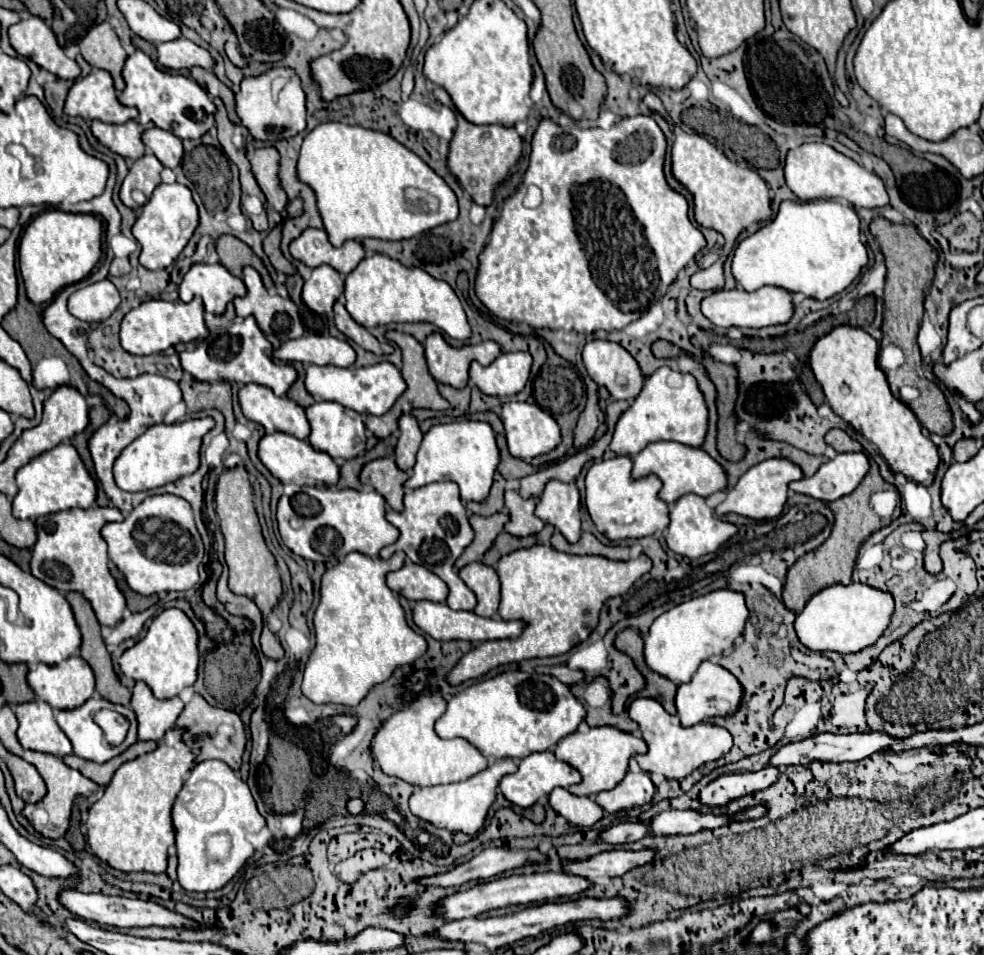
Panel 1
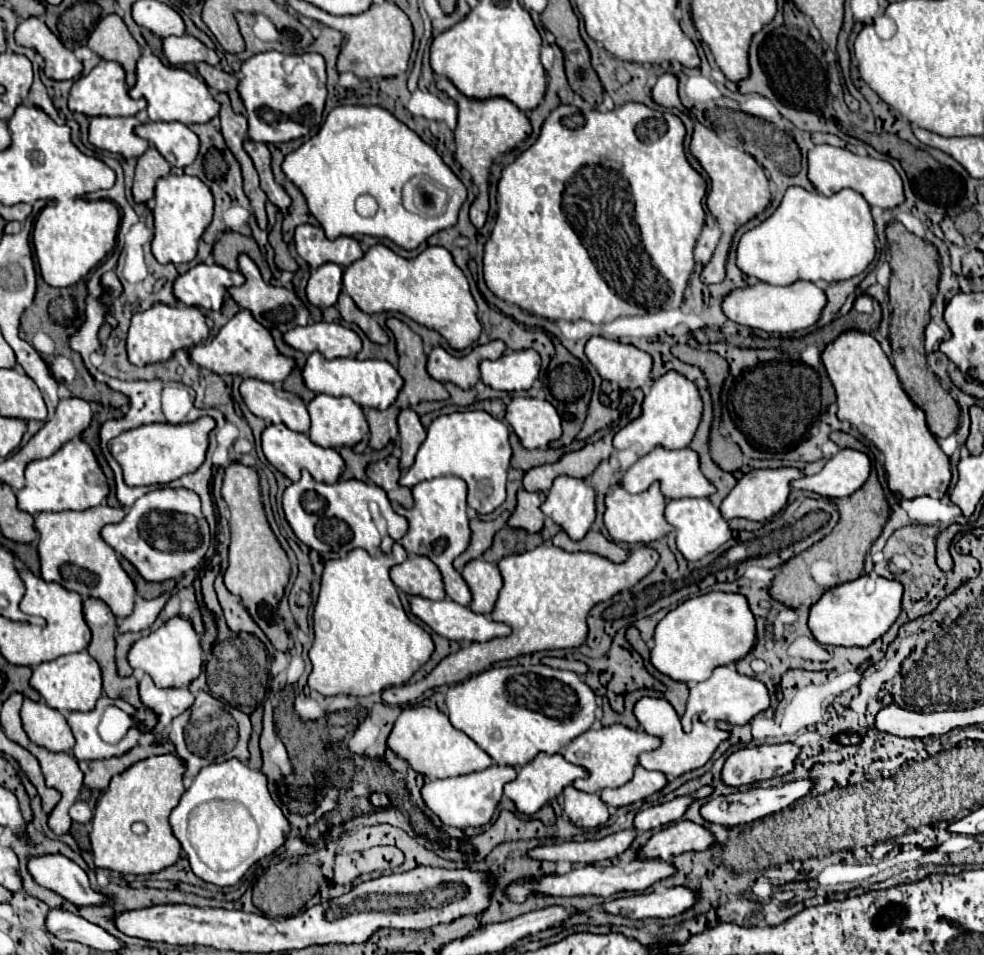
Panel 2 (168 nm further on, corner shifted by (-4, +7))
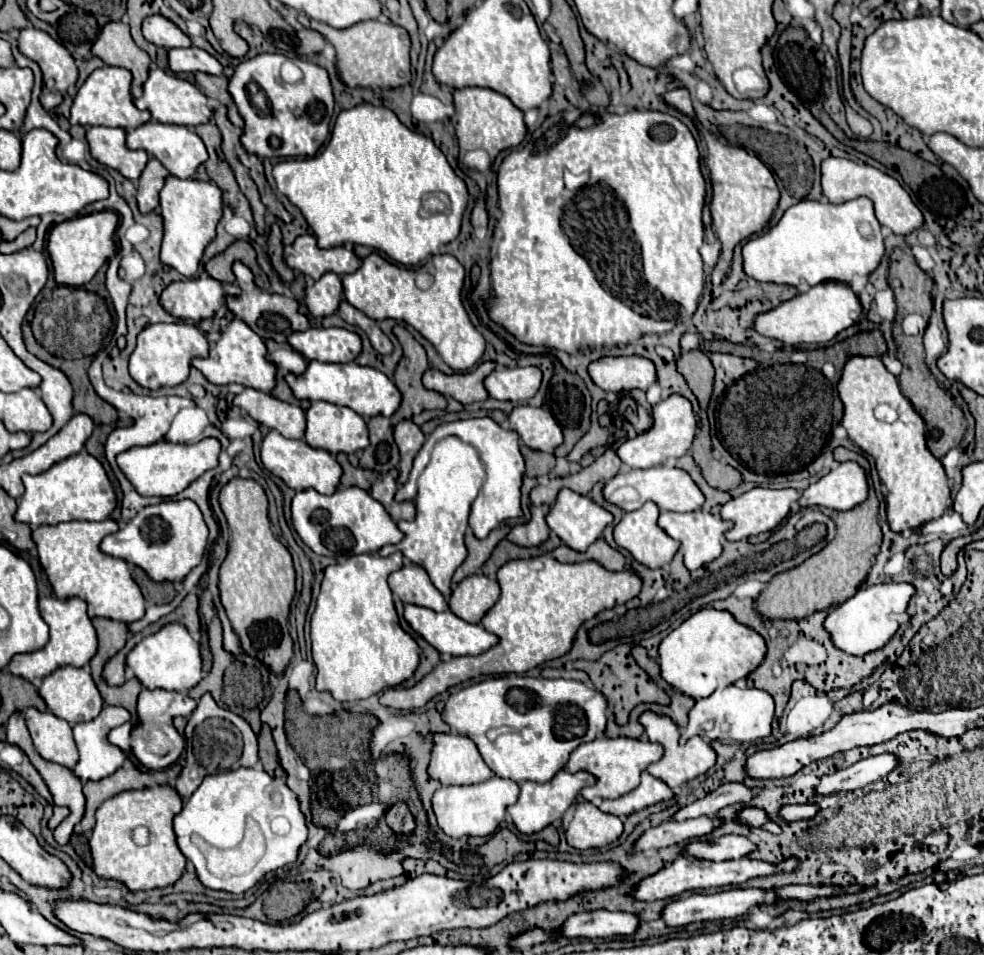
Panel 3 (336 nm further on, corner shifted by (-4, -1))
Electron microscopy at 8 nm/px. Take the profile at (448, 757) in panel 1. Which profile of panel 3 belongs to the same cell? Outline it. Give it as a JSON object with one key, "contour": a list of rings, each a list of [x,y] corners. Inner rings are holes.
{"contour":[[[432,734],[434,746],[430,752],[430,764],[428,764],[428,776],[442,782],[442,784],[478,784],[488,778],[492,778],[492,770],[482,760],[476,744],[468,736],[460,734]]]}

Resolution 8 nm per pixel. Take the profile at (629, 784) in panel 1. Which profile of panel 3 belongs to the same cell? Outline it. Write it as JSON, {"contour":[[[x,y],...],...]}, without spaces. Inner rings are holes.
{"contour":[[[642,772],[642,780],[640,780],[638,788],[634,788],[632,792],[624,794],[616,800],[602,800],[600,810],[606,814],[614,814],[614,816],[628,816],[632,812],[638,812],[638,810],[650,806],[650,804],[670,800],[672,796],[674,796],[672,790],[664,782],[650,776],[648,772]]]}

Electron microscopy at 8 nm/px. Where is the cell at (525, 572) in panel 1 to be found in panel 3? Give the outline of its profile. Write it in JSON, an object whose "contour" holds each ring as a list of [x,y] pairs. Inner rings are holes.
{"contour":[[[550,552],[530,560],[510,560],[498,570],[498,584],[502,588],[500,600],[482,618],[482,626],[496,634],[500,642],[478,656],[458,656],[440,662],[412,688],[388,688],[380,696],[380,704],[394,710],[412,710],[424,706],[436,694],[478,678],[494,674],[522,674],[536,668],[546,660],[564,656],[576,638],[584,620],[594,618],[598,612],[620,606],[642,590],[642,578],[632,568],[622,572],[604,570],[598,562],[562,564]]]}

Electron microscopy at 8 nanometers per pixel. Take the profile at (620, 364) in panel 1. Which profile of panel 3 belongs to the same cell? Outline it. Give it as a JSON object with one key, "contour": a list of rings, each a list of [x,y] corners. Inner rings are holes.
{"contour":[[[602,356],[588,366],[588,374],[596,386],[606,392],[624,392],[632,388],[646,390],[650,384],[656,382],[656,368],[654,362],[644,356]]]}

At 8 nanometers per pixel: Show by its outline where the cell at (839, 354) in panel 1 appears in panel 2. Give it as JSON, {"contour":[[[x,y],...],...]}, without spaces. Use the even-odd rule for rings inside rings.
{"contour":[[[850,330],[850,332],[844,332],[842,336],[838,336],[832,344],[826,346],[826,350],[822,354],[822,362],[824,362],[828,376],[834,384],[834,388],[836,388],[838,418],[854,424],[858,428],[858,432],[862,436],[866,436],[884,454],[888,488],[896,496],[900,496],[902,500],[912,500],[912,498],[918,498],[918,496],[942,498],[946,494],[950,478],[952,478],[948,456],[942,452],[936,438],[930,434],[926,420],[924,420],[924,412],[902,390],[898,376],[896,376],[896,370],[894,370],[892,362],[888,360],[888,356],[884,354],[884,350],[880,348],[880,344],[870,334]]]}

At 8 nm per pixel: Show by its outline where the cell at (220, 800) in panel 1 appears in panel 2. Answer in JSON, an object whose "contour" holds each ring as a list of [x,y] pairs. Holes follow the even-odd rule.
{"contour":[[[236,758],[198,772],[192,786],[182,794],[180,804],[172,810],[170,826],[188,854],[194,874],[216,886],[234,886],[258,858],[274,854],[286,842],[290,830],[282,808],[270,796],[266,774],[248,768]],[[226,804],[242,804],[248,812],[244,816],[248,816],[254,830],[242,830],[242,814],[236,812],[240,808],[228,808]]]}

